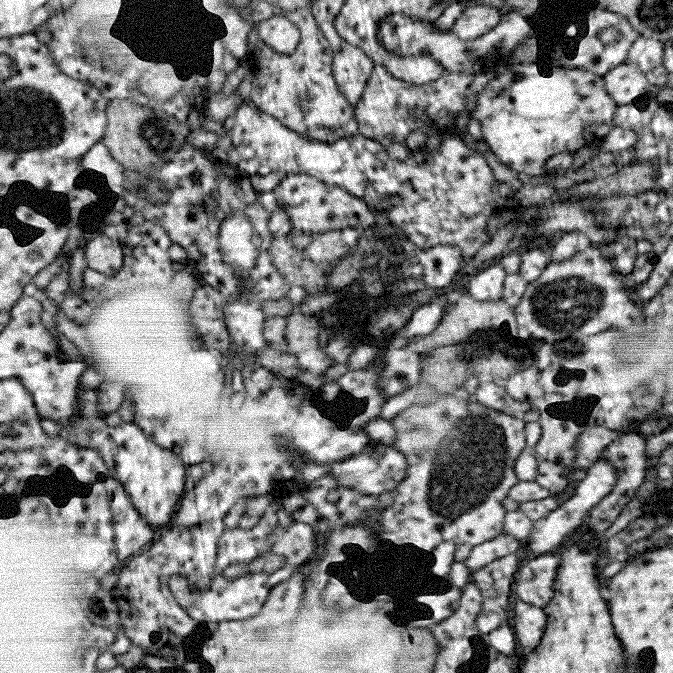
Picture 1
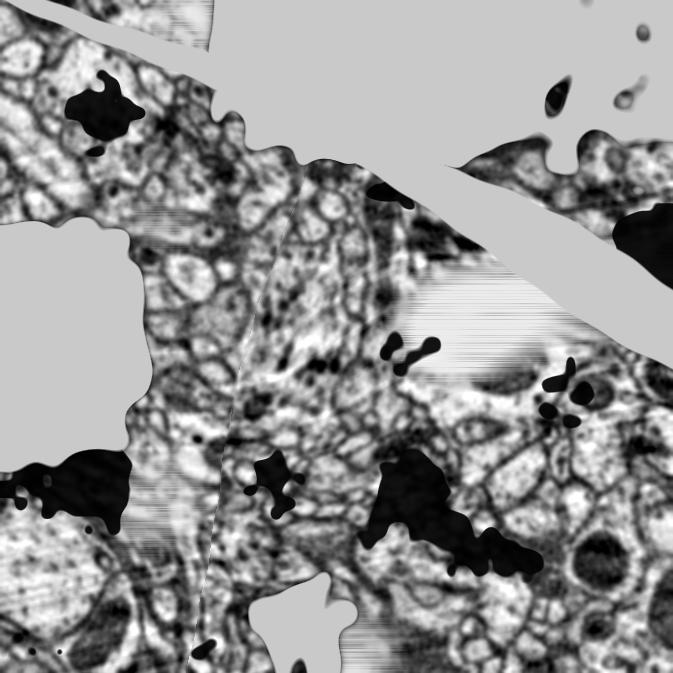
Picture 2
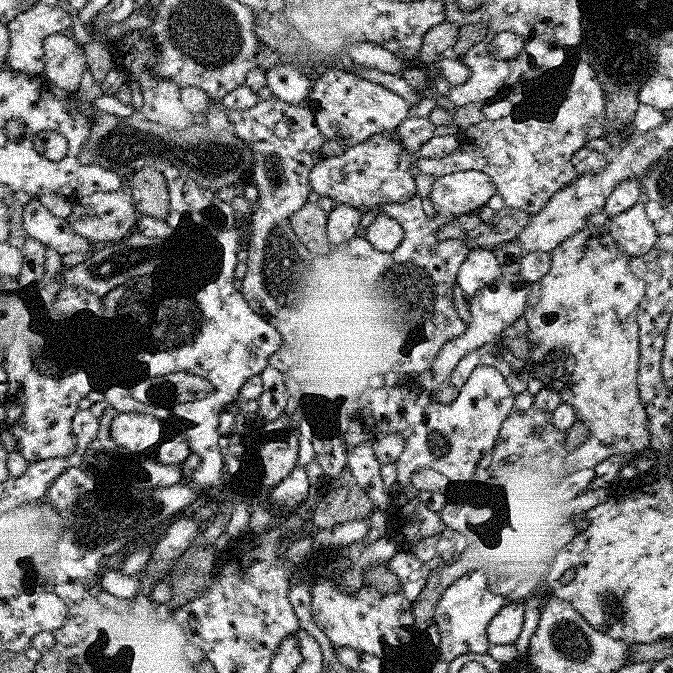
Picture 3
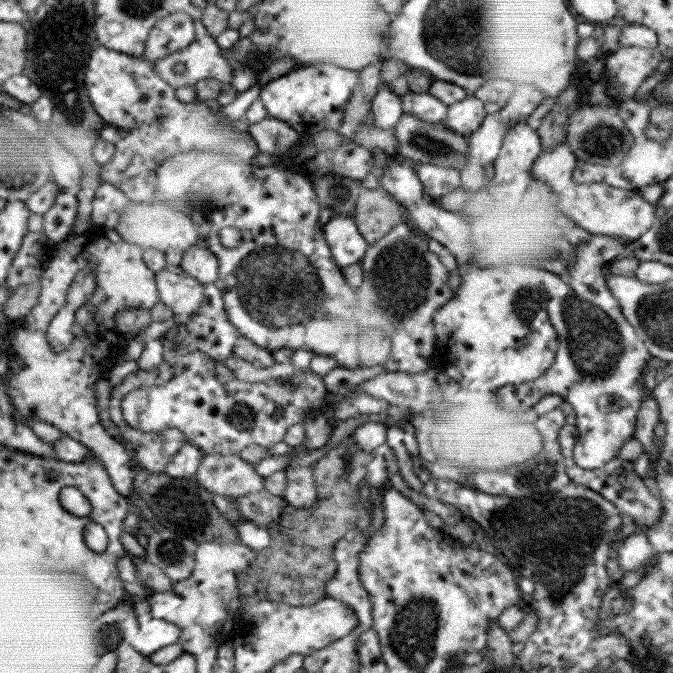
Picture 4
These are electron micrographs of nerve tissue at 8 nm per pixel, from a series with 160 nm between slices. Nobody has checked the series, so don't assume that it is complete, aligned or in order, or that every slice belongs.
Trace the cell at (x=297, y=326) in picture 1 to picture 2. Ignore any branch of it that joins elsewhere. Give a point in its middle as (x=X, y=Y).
(x=355, y=388)

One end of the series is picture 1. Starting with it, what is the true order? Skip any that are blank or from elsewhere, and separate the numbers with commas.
1, 2, 3, 4

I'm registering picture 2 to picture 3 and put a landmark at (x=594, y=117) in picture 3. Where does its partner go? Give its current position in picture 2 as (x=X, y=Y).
(x=78, y=85)

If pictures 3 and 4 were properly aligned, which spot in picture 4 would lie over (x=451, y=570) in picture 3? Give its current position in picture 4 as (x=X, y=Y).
(x=223, y=551)

